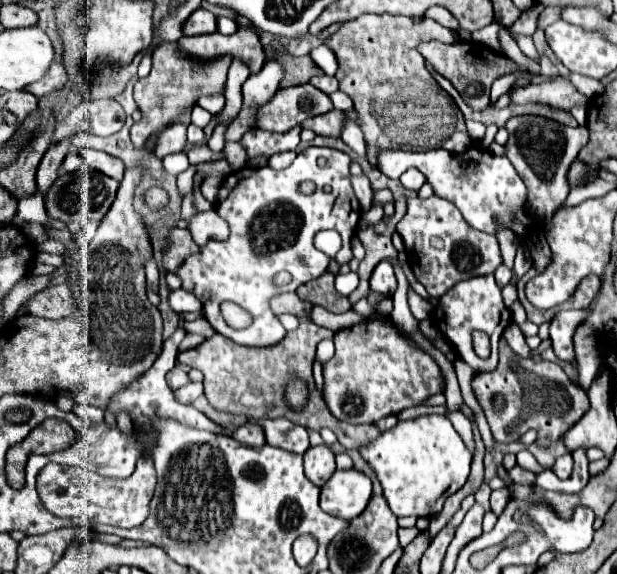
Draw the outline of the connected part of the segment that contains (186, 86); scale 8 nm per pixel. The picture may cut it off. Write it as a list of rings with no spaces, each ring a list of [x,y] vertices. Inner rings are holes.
[[[175,42],[161,44],[153,54],[153,70],[151,70],[151,74],[147,78],[139,78],[135,82],[133,96],[135,96],[135,102],[137,102],[139,110],[143,112],[143,118],[139,122],[135,122],[133,128],[131,128],[133,146],[143,148],[147,138],[153,132],[167,126],[169,122],[175,122],[183,112],[185,112],[185,118],[187,118],[187,124],[189,124],[191,118],[189,118],[187,110],[191,110],[195,106],[199,96],[223,92],[231,60],[233,60],[231,56],[221,56],[215,62],[195,62],[195,60],[187,58],[185,54],[181,54],[177,50]]]

